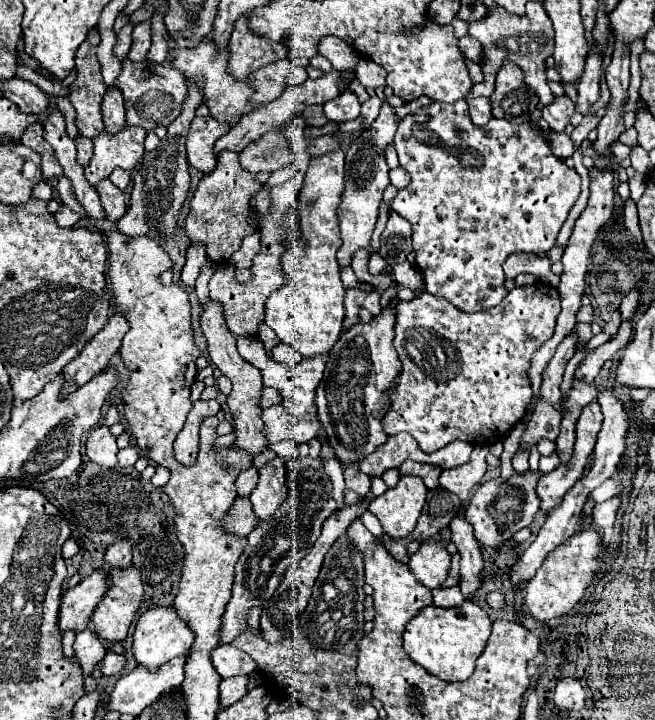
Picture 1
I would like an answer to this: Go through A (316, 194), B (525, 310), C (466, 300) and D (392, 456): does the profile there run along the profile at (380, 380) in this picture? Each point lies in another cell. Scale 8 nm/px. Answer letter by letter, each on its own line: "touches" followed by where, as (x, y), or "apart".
A: touches (334, 344)
B: touches (397, 373)
C: apart
D: touches (371, 451)

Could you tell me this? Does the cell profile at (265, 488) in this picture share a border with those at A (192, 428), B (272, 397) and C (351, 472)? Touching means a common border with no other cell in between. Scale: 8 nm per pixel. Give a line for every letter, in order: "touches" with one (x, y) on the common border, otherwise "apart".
A: apart
B: apart
C: apart

